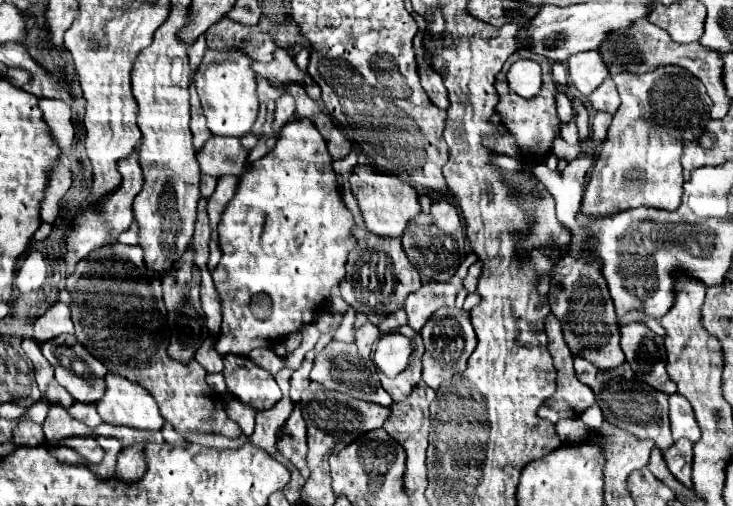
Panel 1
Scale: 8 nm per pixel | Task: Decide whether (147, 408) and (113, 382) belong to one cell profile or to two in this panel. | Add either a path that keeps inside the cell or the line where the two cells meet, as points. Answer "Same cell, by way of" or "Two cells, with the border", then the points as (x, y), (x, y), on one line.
Same cell, by way of (118, 397)

